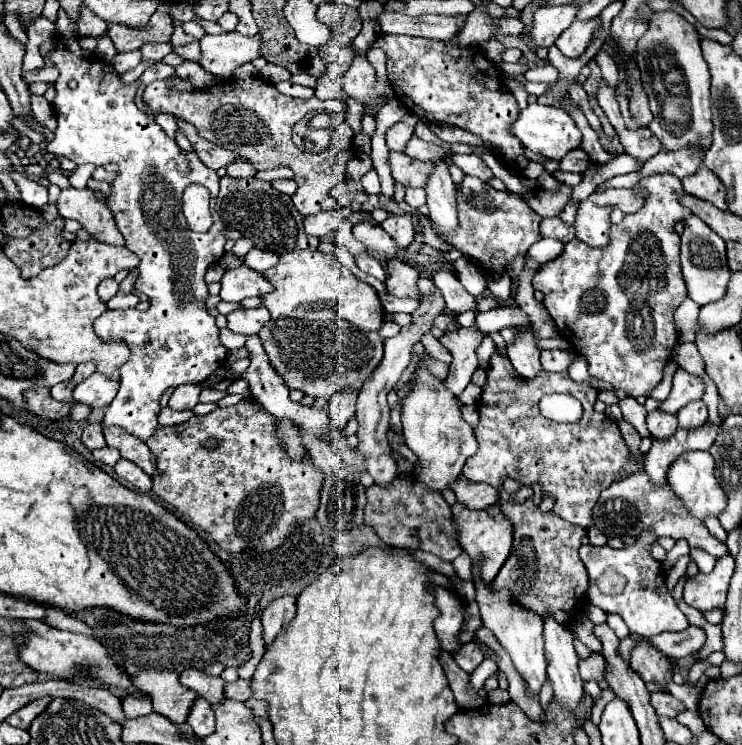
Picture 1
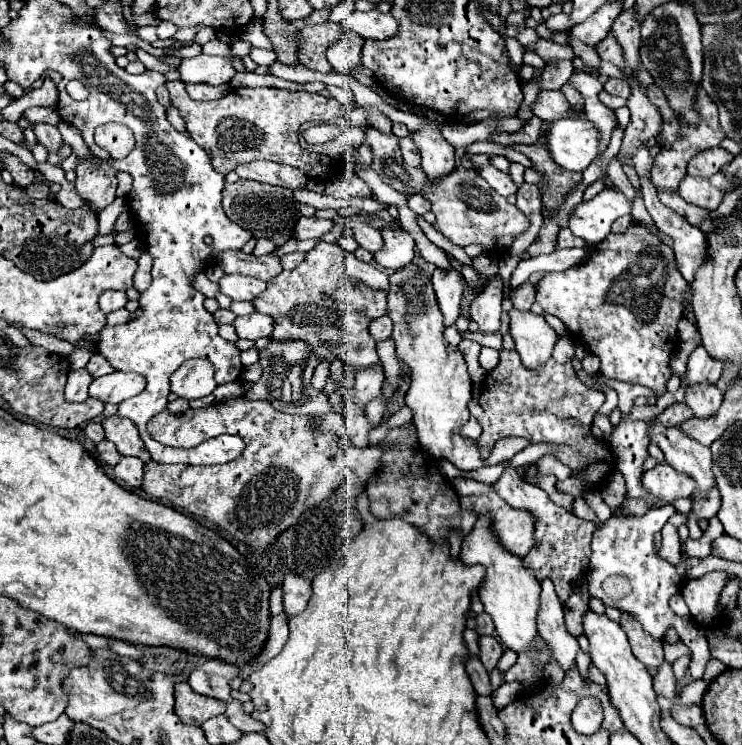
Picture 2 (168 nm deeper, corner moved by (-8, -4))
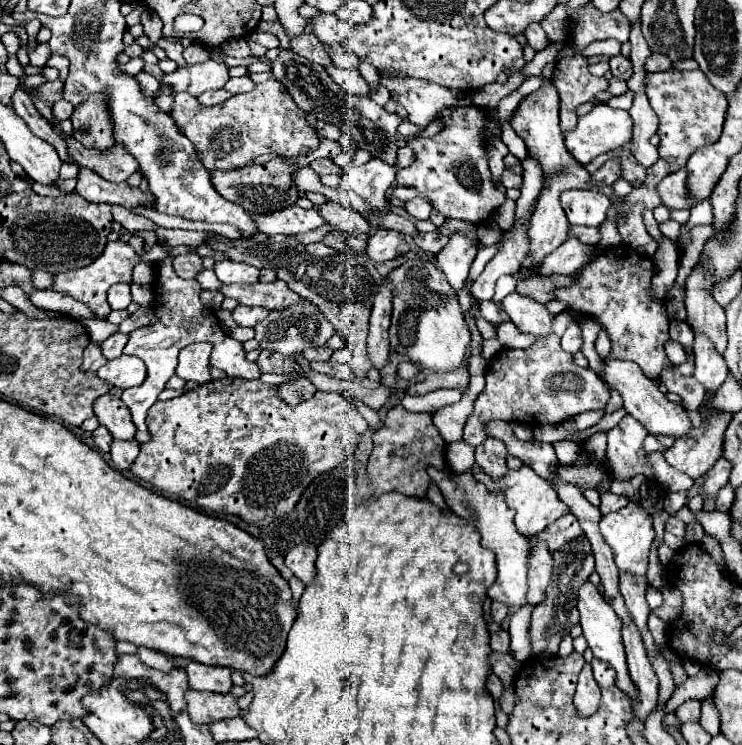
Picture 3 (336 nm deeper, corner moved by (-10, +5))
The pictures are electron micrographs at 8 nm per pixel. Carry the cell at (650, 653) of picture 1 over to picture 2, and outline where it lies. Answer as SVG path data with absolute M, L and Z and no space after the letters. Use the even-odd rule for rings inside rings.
M623 612L619 626L625 630L637 660L641 660L649 668L659 668L665 662L663 660L663 640L657 640L649 636L647 632L643 632L641 624L631 614Z

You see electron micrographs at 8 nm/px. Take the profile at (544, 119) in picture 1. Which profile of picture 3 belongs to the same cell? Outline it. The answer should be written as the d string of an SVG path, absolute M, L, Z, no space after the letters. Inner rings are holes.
M597 103L591 109L591 113L587 113L585 117L579 119L579 123L573 131L565 133L565 145L567 145L569 153L581 165L587 165L597 155L623 147L627 141L631 141L631 135L633 135L633 121L631 121L631 115L627 111L611 109L607 103Z

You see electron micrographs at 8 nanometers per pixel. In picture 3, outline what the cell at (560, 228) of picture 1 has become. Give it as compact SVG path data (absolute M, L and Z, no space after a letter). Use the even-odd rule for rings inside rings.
M571 227L569 233L579 237L579 241L585 243L585 245L597 245L601 241L601 233L599 233L597 227L595 229L591 229L591 227Z

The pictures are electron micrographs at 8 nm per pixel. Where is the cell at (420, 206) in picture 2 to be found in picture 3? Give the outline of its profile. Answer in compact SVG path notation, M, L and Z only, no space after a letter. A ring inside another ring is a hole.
M413 199L409 203L405 203L405 211L415 217L415 219L429 219L431 215L431 205L425 201L425 199Z

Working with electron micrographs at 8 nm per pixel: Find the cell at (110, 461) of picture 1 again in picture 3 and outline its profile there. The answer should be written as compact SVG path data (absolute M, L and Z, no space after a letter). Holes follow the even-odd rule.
M99 425L99 427L93 431L93 441L95 441L95 445L97 445L99 449L109 451L113 437L111 437L111 433L109 433L109 431L107 431L103 425Z

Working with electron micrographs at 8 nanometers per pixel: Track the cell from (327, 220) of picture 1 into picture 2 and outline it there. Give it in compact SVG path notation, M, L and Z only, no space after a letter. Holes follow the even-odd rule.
M299 218L295 238L305 240L305 238L321 238L335 226L333 220L321 220L321 218Z

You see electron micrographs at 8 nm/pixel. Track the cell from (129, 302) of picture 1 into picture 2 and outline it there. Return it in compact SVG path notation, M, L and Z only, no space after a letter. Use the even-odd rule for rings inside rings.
M119 308L115 312L109 312L107 314L107 324L123 324L123 322L129 322L133 316L127 308Z

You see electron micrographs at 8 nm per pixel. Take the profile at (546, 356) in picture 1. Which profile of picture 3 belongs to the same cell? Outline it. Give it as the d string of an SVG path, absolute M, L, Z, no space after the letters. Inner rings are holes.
M571 321L567 331L563 333L561 337L561 347L567 351L567 353L577 353L581 349L581 329L579 329L579 323L577 321Z

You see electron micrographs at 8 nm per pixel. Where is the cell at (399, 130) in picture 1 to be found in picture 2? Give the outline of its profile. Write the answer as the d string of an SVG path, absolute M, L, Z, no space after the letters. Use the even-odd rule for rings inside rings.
M367 108L367 112L369 112L369 124L373 126L373 128L377 128L379 132L383 132L383 134L393 134L393 130L391 130L391 120L385 116L385 114L381 114L377 108Z

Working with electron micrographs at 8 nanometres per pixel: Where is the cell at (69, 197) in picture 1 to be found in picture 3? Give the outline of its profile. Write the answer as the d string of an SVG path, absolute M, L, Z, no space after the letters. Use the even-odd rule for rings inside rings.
M89 97L83 105L77 105L71 121L73 137L87 149L109 149L115 145L111 133L111 113L107 113L107 101L103 101L103 97Z

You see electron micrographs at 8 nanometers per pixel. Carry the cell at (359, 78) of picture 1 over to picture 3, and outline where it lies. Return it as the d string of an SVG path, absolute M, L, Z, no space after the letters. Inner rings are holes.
M319 11L313 19L309 19L309 23L313 23L313 35L317 35L319 41L325 45L343 43L353 27L351 23L339 21L333 13L323 13L323 11Z

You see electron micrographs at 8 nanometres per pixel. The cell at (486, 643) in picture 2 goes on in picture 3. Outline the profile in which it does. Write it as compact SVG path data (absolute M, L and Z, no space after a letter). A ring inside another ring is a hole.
M499 629L495 633L491 633L491 649L493 651L501 651L501 653L507 653L509 651L509 631L505 629Z

